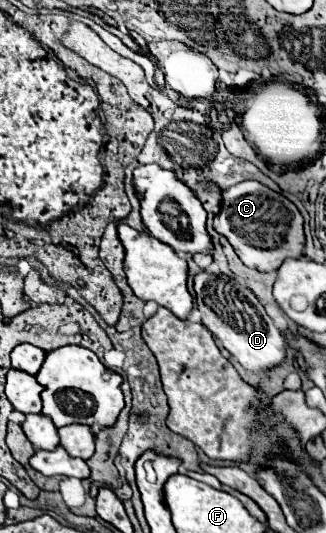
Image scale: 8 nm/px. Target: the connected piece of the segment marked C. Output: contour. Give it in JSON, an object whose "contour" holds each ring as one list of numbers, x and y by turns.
{"contour":[[247,180,223,190,221,210,213,218,213,228,229,240,245,266,259,272,277,270,285,258,301,258,305,248,303,216,297,206,281,192,275,192,255,180]]}

